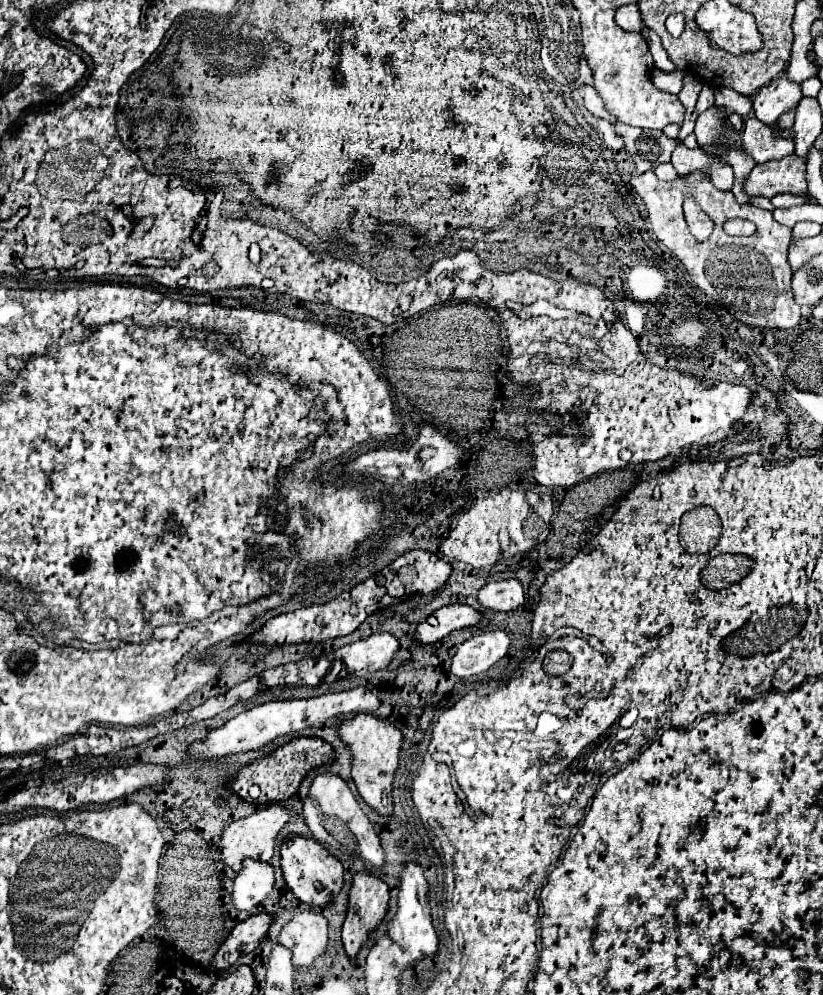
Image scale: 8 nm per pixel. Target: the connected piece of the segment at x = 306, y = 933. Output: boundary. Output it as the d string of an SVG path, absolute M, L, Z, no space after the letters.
M298 911L280 931L278 943L292 951L294 965L308 967L328 945L328 921L316 911Z

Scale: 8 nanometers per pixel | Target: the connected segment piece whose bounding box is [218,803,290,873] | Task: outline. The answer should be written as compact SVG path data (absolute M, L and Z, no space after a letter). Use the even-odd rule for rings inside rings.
M268 805L266 809L258 811L258 813L252 813L250 817L244 817L244 819L238 819L238 821L232 821L228 823L222 833L220 833L220 845L218 845L218 851L220 851L220 859L230 867L234 869L236 873L242 869L242 859L244 857L252 857L252 859L258 859L262 863L270 861L272 857L272 849L274 849L274 843L276 843L276 835L278 831L290 821L290 813L288 809L284 809L282 805Z

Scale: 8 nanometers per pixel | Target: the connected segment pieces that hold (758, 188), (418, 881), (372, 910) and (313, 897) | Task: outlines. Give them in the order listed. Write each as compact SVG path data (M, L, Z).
M788 155L782 159L772 159L766 163L758 163L744 190L751 197L772 199L778 193L806 193L806 161L798 155Z
M406 861L404 869L400 873L400 887L398 887L398 911L390 921L392 935L396 935L396 943L408 953L412 953L414 959L422 955L434 955L438 949L438 937L432 927L430 919L430 905L428 905L428 883L422 875L422 867L418 867L414 861Z
M358 871L352 877L348 895L348 911L342 925L342 943L354 959L366 935L384 919L388 909L388 885L368 871Z
M290 835L284 839L280 847L280 869L282 877L288 885L288 889L306 905L312 907L322 907L330 903L342 889L342 863L316 839L302 837L302 835Z

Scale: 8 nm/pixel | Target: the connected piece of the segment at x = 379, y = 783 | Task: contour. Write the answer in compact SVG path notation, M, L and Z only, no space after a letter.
M360 713L344 723L338 725L336 735L352 753L352 781L358 787L360 797L380 815L390 817L394 803L392 803L392 779L398 767L398 755L402 745L402 733L390 721L380 719L370 713Z

